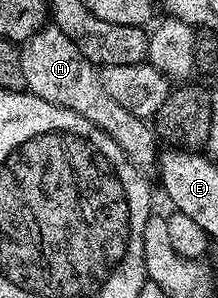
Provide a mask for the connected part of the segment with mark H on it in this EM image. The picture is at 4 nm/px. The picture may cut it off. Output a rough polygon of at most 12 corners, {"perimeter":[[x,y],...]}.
{"perimeter":[[58,27],[19,50],[29,94],[87,117],[137,167],[159,140]]}

